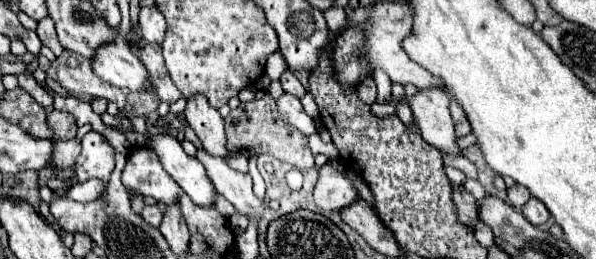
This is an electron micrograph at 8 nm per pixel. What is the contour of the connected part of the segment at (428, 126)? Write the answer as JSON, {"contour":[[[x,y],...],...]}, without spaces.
{"contour":[[[428,88],[408,100],[414,120],[422,132],[422,138],[448,156],[460,156],[458,136],[448,110],[448,96],[444,90]]]}

